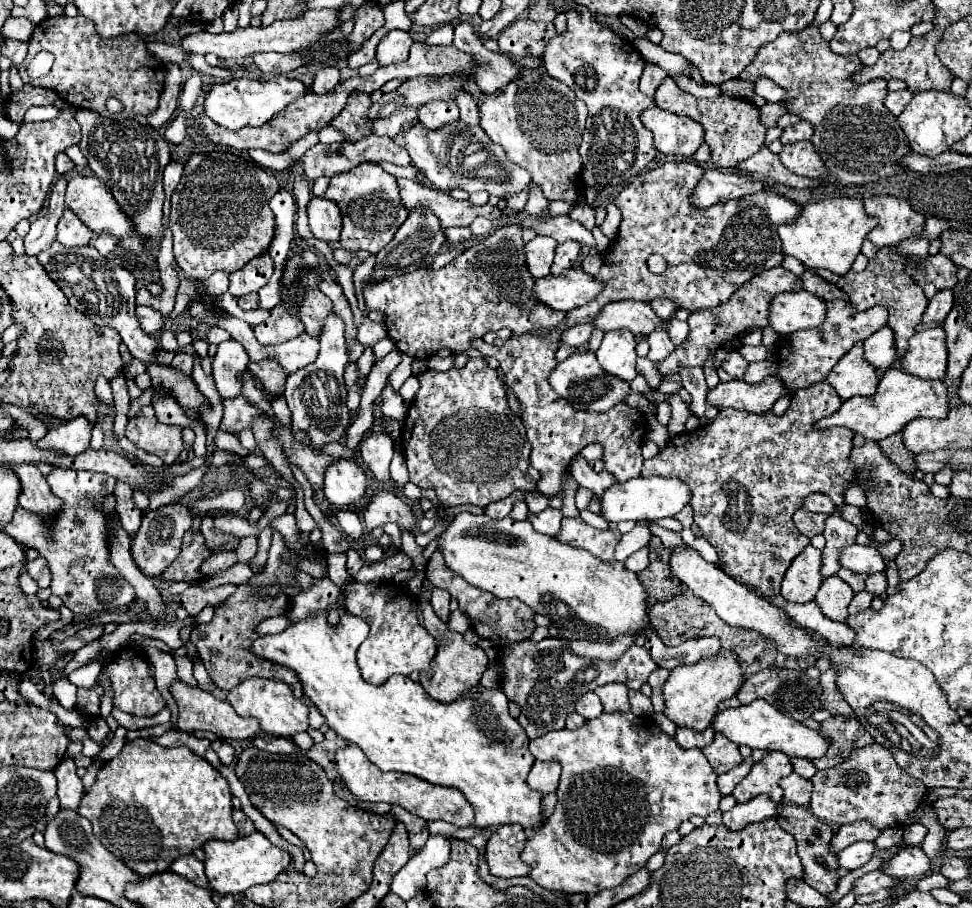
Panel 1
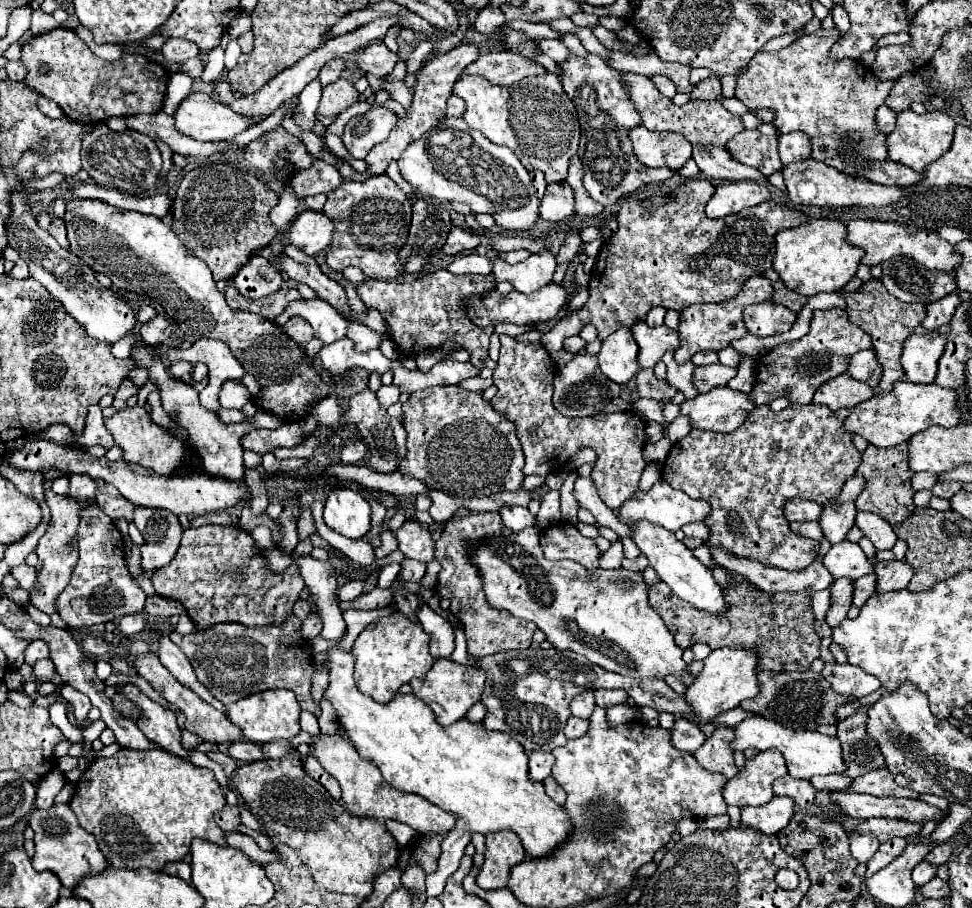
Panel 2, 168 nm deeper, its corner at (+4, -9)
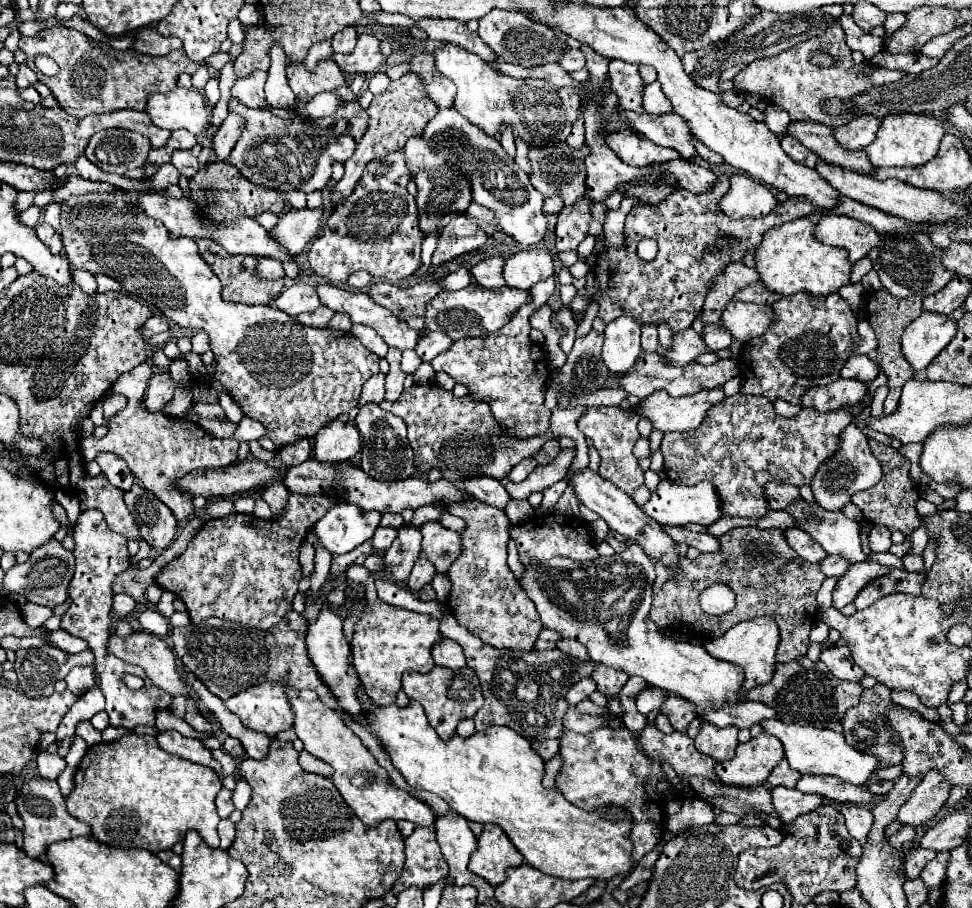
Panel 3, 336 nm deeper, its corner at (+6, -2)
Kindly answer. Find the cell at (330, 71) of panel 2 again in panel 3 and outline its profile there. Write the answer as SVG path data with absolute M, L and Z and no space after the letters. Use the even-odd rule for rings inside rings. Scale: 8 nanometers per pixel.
M347 27L343 31L339 31L333 39L331 39L331 47L333 53L351 53L355 49L355 41L357 41L357 33L355 27Z

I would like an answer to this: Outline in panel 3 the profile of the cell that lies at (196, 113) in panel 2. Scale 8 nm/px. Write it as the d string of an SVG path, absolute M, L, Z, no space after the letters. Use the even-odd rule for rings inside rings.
M175 87L169 93L149 95L145 111L157 127L169 131L185 129L193 135L207 131L207 121L211 119L211 109L195 87Z

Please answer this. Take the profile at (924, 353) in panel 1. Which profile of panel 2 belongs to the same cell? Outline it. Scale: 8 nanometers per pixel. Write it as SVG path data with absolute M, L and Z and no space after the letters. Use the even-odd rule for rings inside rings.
M927 332L911 334L903 344L901 364L905 378L915 384L933 384L937 374L937 362L945 350L947 334Z

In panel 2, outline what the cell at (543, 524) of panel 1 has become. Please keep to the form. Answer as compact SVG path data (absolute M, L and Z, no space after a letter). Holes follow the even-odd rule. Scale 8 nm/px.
M503 506L499 510L499 514L503 518L503 524L507 528L511 528L513 532L523 530L525 526L535 526L535 516L527 508L521 508L521 506Z

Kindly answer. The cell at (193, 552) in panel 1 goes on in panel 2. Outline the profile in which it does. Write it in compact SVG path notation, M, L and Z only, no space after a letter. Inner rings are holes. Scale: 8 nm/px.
M201 526L185 530L175 558L167 566L155 570L151 582L159 596L179 600L185 606L197 630L219 622L239 622L245 626L279 626L287 620L287 616L293 614L293 604L299 600L299 594L305 588L299 566L291 564L285 572L273 574L269 570L267 558L255 546L251 534L239 526Z

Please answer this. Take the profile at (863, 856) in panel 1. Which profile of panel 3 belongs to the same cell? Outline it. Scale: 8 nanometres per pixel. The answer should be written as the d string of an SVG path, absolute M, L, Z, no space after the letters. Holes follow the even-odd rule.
M843 805L841 813L845 817L845 825L849 833L863 845L867 843L867 835L873 827L873 815L869 809L859 807L859 805Z

